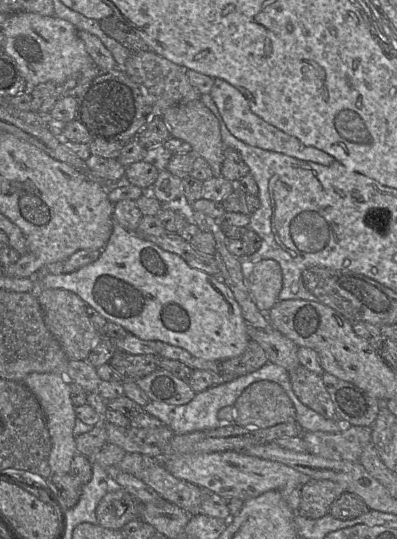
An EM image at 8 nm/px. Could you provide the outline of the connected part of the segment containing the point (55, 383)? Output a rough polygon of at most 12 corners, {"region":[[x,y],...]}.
{"region":[[28,374],[51,439],[52,474],[76,453],[75,406],[64,374]]}

